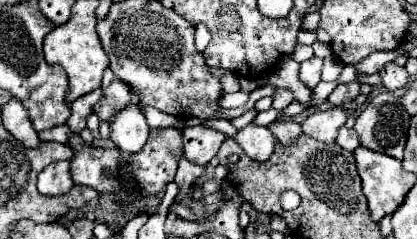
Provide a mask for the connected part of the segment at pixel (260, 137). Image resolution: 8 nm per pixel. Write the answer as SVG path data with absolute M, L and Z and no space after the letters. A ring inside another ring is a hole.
M254 122L238 130L234 140L244 148L244 152L258 162L266 162L274 152L274 134L266 126L256 126Z

